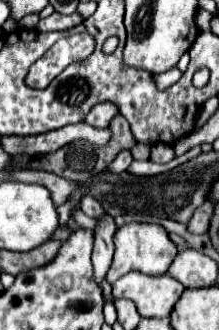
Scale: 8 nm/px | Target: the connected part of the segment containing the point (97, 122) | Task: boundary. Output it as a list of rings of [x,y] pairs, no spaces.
[[[103,101],[103,103],[95,105],[95,107],[89,111],[89,115],[85,117],[85,121],[87,121],[89,125],[93,125],[93,127],[107,127],[109,121],[111,121],[117,113],[119,113],[119,111],[117,111],[117,105],[115,105],[115,103]]]

